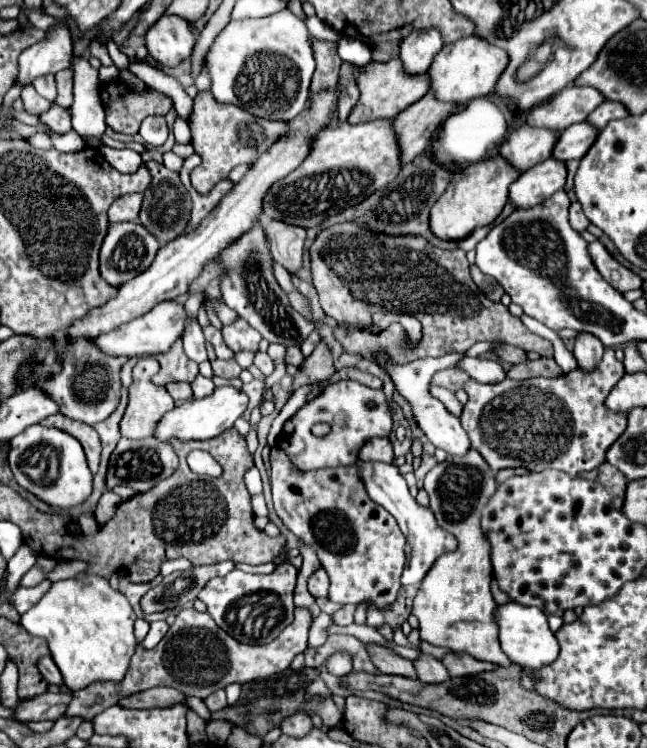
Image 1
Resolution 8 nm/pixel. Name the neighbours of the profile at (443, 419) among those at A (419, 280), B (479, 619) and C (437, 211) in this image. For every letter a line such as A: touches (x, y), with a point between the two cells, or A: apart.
A: touches (416, 358)
B: touches (459, 454)
C: apart

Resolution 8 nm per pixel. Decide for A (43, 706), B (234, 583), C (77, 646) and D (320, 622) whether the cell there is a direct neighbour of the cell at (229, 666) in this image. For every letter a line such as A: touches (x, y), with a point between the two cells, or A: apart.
A: touches (67, 703)
B: touches (244, 642)
C: touches (111, 681)
D: touches (308, 632)

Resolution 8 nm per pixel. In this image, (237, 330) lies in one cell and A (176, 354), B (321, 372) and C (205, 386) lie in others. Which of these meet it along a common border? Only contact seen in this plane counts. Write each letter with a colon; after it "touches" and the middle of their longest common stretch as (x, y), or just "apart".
A: apart
B: apart
C: apart

